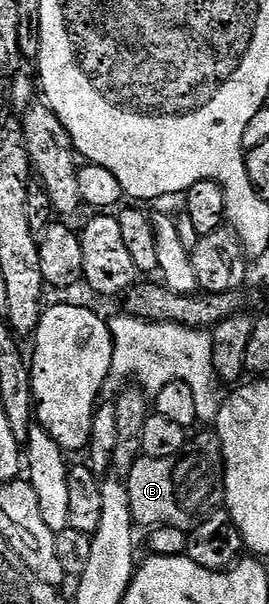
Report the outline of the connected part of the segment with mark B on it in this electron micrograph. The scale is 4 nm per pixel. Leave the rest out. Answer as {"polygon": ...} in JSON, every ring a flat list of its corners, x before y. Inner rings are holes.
{"polygon":[[211,430,193,434,176,458,142,457,126,476,130,495,130,513,136,525,144,529,173,527,191,533,202,521,225,506,224,454,220,439]]}

